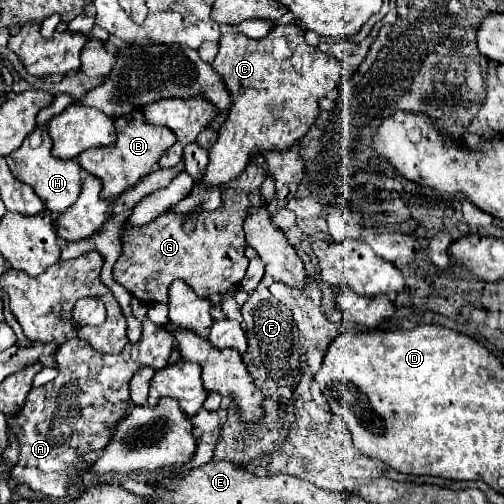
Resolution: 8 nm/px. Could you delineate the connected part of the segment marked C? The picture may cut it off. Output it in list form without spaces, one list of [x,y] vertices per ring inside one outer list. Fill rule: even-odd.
[[[294,24],[276,26],[262,40],[248,38],[240,32],[222,36],[220,52],[218,52],[216,60],[212,62],[212,68],[222,76],[222,80],[230,92],[232,106],[230,106],[228,120],[220,126],[218,142],[210,148],[210,162],[206,166],[204,178],[200,180],[200,184],[206,184],[206,186],[222,186],[222,184],[234,180],[246,168],[250,158],[254,154],[258,154],[258,150],[286,150],[292,144],[296,144],[302,138],[302,134],[306,134],[306,130],[314,124],[314,118],[320,114],[318,98],[326,96],[330,90],[338,88],[338,84],[342,82],[342,64],[332,54],[324,54],[318,48],[310,46],[304,40],[304,30]],[[276,38],[286,38],[290,52],[292,52],[292,56],[284,58],[282,62],[274,60],[274,56],[272,56],[272,40],[276,40]]]

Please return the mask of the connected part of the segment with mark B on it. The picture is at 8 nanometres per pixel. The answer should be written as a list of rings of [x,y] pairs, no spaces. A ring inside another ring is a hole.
[[[132,112],[132,114],[120,116],[114,122],[116,122],[116,134],[118,134],[118,140],[116,140],[114,146],[90,148],[90,150],[84,150],[78,156],[80,166],[88,174],[92,174],[92,176],[102,180],[100,198],[104,198],[104,200],[114,200],[122,192],[126,192],[132,186],[136,186],[144,176],[150,174],[152,166],[160,160],[160,156],[176,142],[176,136],[174,136],[172,130],[160,128],[160,126],[156,128],[156,126],[146,124],[140,112]]]

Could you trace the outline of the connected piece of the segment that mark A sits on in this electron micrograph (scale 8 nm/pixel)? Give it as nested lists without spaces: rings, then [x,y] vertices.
[[[132,298],[130,306],[132,306],[134,316],[142,318],[142,322],[144,322],[144,332],[142,332],[140,342],[128,344],[120,354],[98,354],[94,348],[88,346],[88,342],[82,342],[82,340],[66,342],[56,352],[58,376],[40,388],[32,388],[28,398],[26,398],[24,408],[18,412],[16,418],[10,420],[10,424],[14,426],[14,432],[18,436],[18,442],[20,442],[20,460],[12,470],[12,478],[18,484],[26,484],[34,492],[40,490],[44,496],[52,496],[52,498],[66,496],[68,486],[80,474],[84,474],[82,470],[76,470],[76,468],[80,464],[84,464],[92,452],[96,452],[108,444],[114,426],[126,416],[126,410],[134,404],[130,398],[132,376],[142,366],[154,366],[154,368],[156,366],[160,366],[160,368],[168,366],[168,358],[170,358],[170,352],[174,346],[174,334],[168,328],[152,324],[150,320],[146,322],[146,310],[148,308],[144,302]]]

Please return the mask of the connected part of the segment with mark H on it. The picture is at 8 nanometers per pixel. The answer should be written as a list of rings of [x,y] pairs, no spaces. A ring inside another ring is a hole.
[[[38,128],[34,142],[24,142],[14,154],[10,154],[6,158],[6,162],[8,162],[10,172],[18,180],[22,180],[34,188],[34,192],[40,196],[40,200],[44,202],[44,206],[50,212],[62,214],[62,210],[68,210],[74,204],[74,198],[78,198],[78,190],[82,184],[80,174],[78,174],[78,162],[76,160],[62,162],[58,158],[52,158],[52,154],[50,154],[52,140],[50,140],[50,136],[42,136],[42,134],[44,134],[44,128]]]

